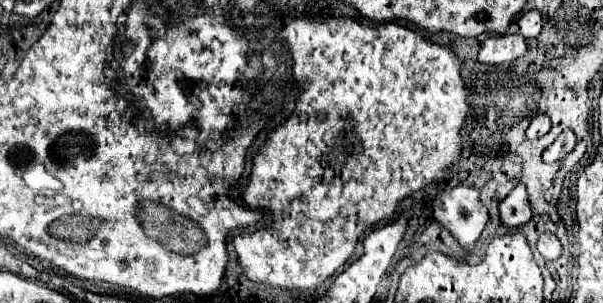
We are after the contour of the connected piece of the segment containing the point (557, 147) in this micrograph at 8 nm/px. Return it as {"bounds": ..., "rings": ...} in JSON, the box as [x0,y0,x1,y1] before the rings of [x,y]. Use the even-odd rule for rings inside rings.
{"bounds":[542,129,576,163],"rings":[[[570,129],[562,131],[560,137],[542,153],[542,161],[546,163],[554,163],[554,161],[560,161],[564,155],[568,155],[570,151],[574,151],[576,147],[576,137]]]}

